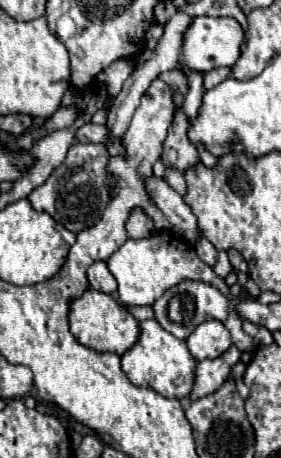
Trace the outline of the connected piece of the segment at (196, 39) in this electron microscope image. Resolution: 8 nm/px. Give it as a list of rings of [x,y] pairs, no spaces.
[[[194,17],[188,33],[184,33],[182,63],[200,73],[208,73],[216,67],[232,67],[240,57],[240,47],[244,41],[244,31],[234,17]]]

